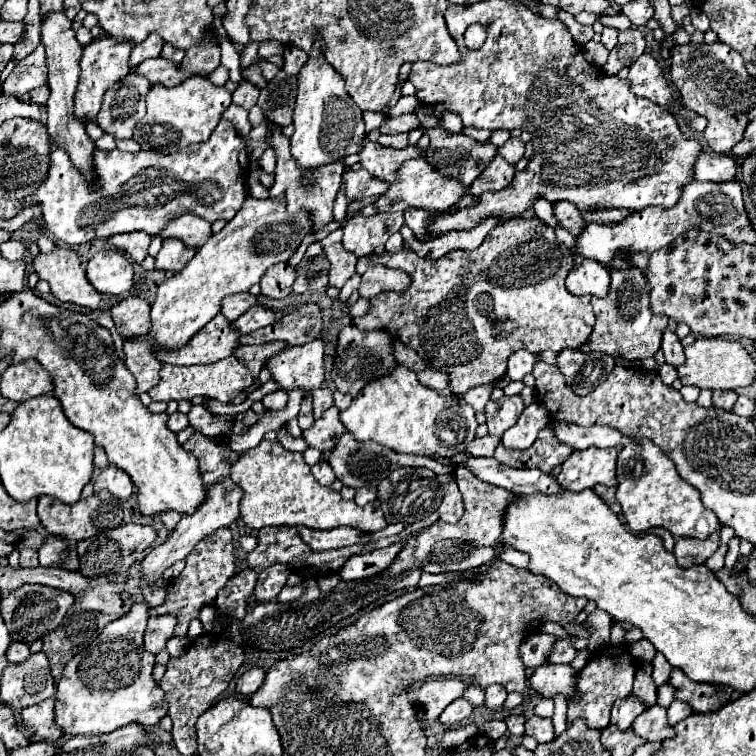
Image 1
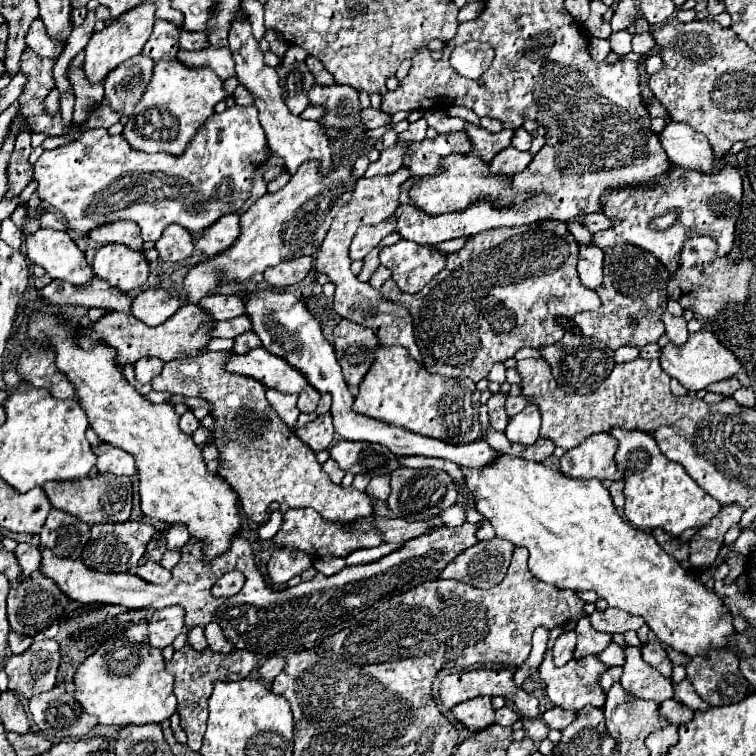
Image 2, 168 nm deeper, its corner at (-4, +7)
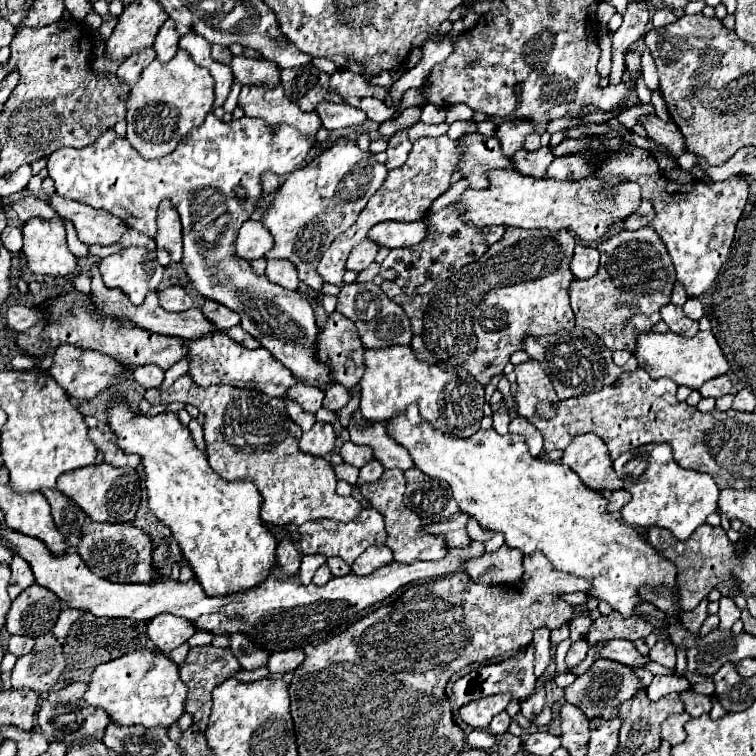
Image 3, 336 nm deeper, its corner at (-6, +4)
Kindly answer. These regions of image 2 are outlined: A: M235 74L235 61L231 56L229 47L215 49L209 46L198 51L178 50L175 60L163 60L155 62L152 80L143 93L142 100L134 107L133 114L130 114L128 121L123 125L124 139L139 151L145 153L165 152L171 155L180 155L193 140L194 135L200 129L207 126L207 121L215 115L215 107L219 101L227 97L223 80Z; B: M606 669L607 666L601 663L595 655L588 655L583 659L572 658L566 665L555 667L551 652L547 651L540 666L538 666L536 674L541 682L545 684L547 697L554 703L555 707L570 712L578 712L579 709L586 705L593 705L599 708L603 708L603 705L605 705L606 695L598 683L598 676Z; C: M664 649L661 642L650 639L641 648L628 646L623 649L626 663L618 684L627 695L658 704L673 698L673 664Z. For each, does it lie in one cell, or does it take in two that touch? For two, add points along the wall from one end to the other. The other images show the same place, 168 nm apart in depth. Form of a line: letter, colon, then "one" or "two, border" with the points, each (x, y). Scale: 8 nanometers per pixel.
A: two, border (175, 60), (187, 67), (207, 67), (223, 79)
B: one
C: two, border (641, 648), (642, 659), (663, 676), (670, 678)

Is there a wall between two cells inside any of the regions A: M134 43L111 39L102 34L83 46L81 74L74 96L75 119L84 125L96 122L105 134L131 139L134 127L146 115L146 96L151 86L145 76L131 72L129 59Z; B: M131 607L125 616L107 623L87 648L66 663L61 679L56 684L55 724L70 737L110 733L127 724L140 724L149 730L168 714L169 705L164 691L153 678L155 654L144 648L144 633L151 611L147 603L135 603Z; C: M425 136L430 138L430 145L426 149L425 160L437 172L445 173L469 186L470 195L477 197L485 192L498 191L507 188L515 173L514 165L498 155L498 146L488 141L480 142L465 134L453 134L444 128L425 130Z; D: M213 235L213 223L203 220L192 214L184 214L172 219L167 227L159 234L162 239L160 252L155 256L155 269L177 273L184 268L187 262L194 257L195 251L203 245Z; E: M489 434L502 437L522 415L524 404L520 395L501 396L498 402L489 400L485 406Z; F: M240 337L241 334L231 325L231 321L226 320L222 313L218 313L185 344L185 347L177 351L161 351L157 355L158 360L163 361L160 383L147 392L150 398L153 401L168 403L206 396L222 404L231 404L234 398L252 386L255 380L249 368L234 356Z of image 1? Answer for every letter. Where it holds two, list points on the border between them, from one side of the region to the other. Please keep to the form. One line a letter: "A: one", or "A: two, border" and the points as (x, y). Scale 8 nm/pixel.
A: two, border (130, 72), (116, 81), (103, 94), (95, 121)
B: one
C: two, border (497, 154), (471, 182), (470, 186)
D: two, border (163, 239), (177, 237), (188, 247), (192, 247), (195, 250)
E: one
F: two, border (233, 355), (230, 354), (222, 359), (205, 364), (178, 365), (163, 363)

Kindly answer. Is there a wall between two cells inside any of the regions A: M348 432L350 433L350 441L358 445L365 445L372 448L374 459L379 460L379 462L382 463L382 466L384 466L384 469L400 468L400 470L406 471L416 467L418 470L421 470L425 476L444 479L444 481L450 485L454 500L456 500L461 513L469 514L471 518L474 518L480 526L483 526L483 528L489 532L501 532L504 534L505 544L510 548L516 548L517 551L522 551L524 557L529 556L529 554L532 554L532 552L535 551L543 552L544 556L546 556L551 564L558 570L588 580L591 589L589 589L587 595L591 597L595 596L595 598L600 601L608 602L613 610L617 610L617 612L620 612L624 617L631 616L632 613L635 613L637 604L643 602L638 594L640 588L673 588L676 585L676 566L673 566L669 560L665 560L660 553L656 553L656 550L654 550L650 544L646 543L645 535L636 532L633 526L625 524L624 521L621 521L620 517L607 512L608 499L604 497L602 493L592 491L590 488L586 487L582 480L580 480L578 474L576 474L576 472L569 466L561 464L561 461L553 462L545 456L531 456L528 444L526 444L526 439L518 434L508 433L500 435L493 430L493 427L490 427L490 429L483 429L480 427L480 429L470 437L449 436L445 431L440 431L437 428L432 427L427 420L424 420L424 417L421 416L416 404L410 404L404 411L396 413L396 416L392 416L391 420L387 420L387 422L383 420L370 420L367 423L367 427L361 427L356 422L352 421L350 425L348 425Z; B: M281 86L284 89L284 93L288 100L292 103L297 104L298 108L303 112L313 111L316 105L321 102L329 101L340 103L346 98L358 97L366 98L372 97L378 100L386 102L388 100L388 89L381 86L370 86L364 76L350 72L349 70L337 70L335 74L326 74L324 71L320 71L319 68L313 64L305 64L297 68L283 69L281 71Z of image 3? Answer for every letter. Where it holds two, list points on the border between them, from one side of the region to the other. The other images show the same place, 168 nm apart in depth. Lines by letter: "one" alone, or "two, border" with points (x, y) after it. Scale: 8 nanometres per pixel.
A: two, border (386, 422), (384, 424), (386, 433), (408, 452), (415, 466)
B: two, border (331, 75), (328, 87), (335, 91), (343, 100)

